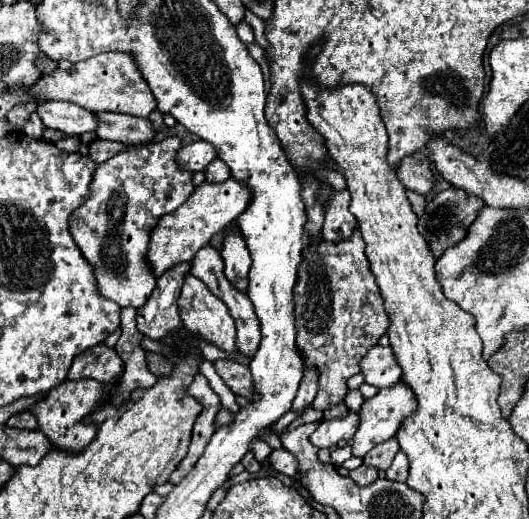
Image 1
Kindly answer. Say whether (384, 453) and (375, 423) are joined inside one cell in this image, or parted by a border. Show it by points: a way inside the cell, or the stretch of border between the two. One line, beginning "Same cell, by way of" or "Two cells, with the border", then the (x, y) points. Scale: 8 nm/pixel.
Two cells, with the border (363, 458), (376, 445), (383, 443), (385, 440), (395, 438)

